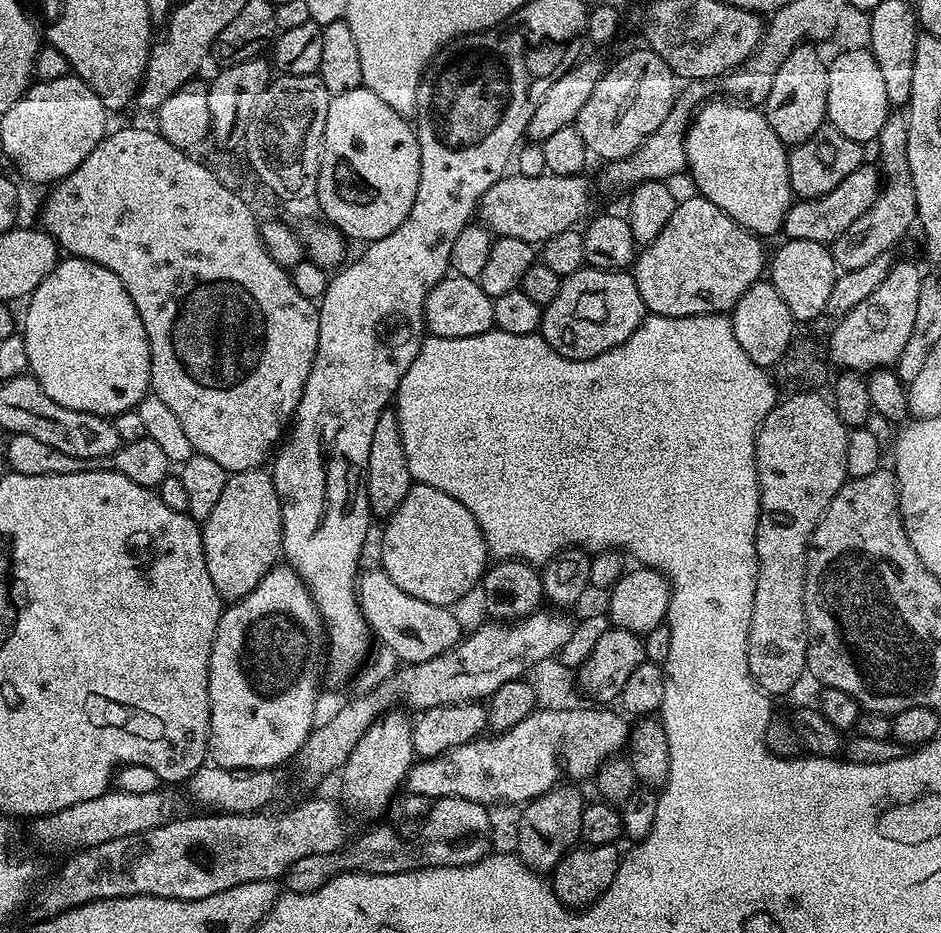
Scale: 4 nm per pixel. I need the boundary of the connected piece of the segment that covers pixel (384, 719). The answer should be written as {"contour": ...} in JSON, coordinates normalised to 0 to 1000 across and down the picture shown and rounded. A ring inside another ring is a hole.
{"contour":[[[418,761],[408,764],[404,771],[397,773],[380,791],[380,800],[372,808],[372,812],[366,819],[363,833],[366,832],[366,857],[370,861],[369,869],[384,870],[387,875],[404,875],[412,866],[412,861],[417,857],[417,852],[421,848],[426,848],[429,835],[434,833],[434,826],[438,824],[440,818],[440,807],[438,804],[438,772],[429,768],[425,761]]]}

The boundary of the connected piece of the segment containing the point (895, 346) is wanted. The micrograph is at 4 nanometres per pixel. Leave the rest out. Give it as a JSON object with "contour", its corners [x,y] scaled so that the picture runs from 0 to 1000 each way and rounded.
{"contour":[[[965,279],[952,281],[937,303],[922,319],[913,324],[899,338],[887,344],[888,353],[878,369],[878,382],[889,395],[923,401],[933,394],[943,394],[951,391],[955,382],[967,363],[967,356],[971,350],[971,341],[974,340],[976,311],[980,299],[980,292],[973,283]]]}

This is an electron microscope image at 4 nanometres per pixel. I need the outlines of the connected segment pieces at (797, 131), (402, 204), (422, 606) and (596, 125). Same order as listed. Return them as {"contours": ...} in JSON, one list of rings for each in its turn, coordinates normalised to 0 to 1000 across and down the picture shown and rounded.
{"contours":[[[[862,46],[849,47],[831,66],[831,75],[823,79],[818,101],[812,107],[810,119],[818,131],[818,139],[835,156],[845,156],[857,152],[870,137],[877,136],[880,128],[878,114],[878,88],[880,87],[880,69],[866,56]]],[[[386,92],[359,101],[349,108],[344,160],[340,170],[340,185],[336,196],[335,213],[340,214],[343,235],[354,244],[360,244],[371,258],[394,259],[423,247],[440,221],[446,194],[446,153],[442,138],[433,125],[423,122],[402,101]]],[[[396,607],[392,613],[391,610],[384,612],[378,628],[378,639],[383,643],[383,653],[387,658],[387,665],[391,668],[394,681],[399,685],[401,682],[429,712],[443,712],[453,710],[457,705],[465,705],[477,695],[485,693],[491,685],[489,665],[480,657],[484,655],[479,651],[448,645],[448,641],[440,641],[436,637],[431,637],[431,632],[423,632],[423,628],[419,628],[419,624],[414,624],[412,616],[403,607]]],[[[681,49],[665,57],[651,73],[647,72],[643,76],[635,92],[631,92],[631,98],[627,100],[627,105],[623,105],[623,114],[614,118],[610,135],[614,144],[618,144],[618,152],[623,152],[630,168],[639,167],[639,173],[642,174],[660,171],[674,165],[674,161],[678,161],[678,156],[682,156],[682,152],[687,152],[687,148],[691,148],[691,144],[695,144],[695,139],[699,139],[699,135],[708,131],[708,122],[712,122],[716,114],[719,98],[721,83],[712,75],[712,71],[708,71],[708,66],[699,62],[699,58],[692,51]]]]}

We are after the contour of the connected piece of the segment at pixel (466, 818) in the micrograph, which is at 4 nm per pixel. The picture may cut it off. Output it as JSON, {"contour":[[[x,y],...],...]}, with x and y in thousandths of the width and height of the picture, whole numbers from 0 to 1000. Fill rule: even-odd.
{"contour":[[[470,853],[458,859],[457,865],[454,867],[453,876],[455,880],[447,882],[443,890],[443,894],[438,899],[421,898],[413,913],[408,913],[408,900],[404,896],[394,896],[393,893],[387,892],[378,901],[367,904],[366,908],[359,913],[351,915],[325,915],[325,920],[317,920],[317,924],[312,924],[312,928],[308,928],[308,932],[304,932],[304,937],[300,940],[300,947],[307,956],[316,956],[317,958],[325,958],[338,954],[346,945],[351,945],[362,935],[393,935],[401,939],[406,937],[427,937],[428,935],[439,935],[440,932],[448,932],[450,930],[490,930],[491,928],[499,928],[507,926],[520,916],[522,906],[522,885],[519,876],[519,866],[512,862],[505,862],[495,855],[487,855],[486,853]]]}

